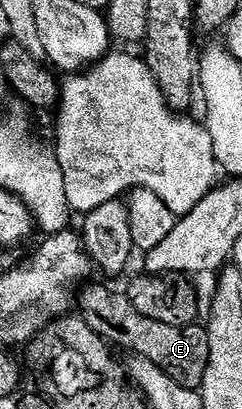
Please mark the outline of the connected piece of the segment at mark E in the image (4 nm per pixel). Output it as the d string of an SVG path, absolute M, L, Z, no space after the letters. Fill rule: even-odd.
M86 284L80 290L79 315L87 323L87 327L95 331L95 335L99 335L118 350L126 349L133 357L142 357L155 363L155 367L171 375L175 383L188 389L200 390L211 355L207 328L199 327L200 324L197 323L187 327L170 327L168 323L147 319L147 315L135 311L135 307L124 292L116 293L115 290L107 289L103 285L93 284Z

